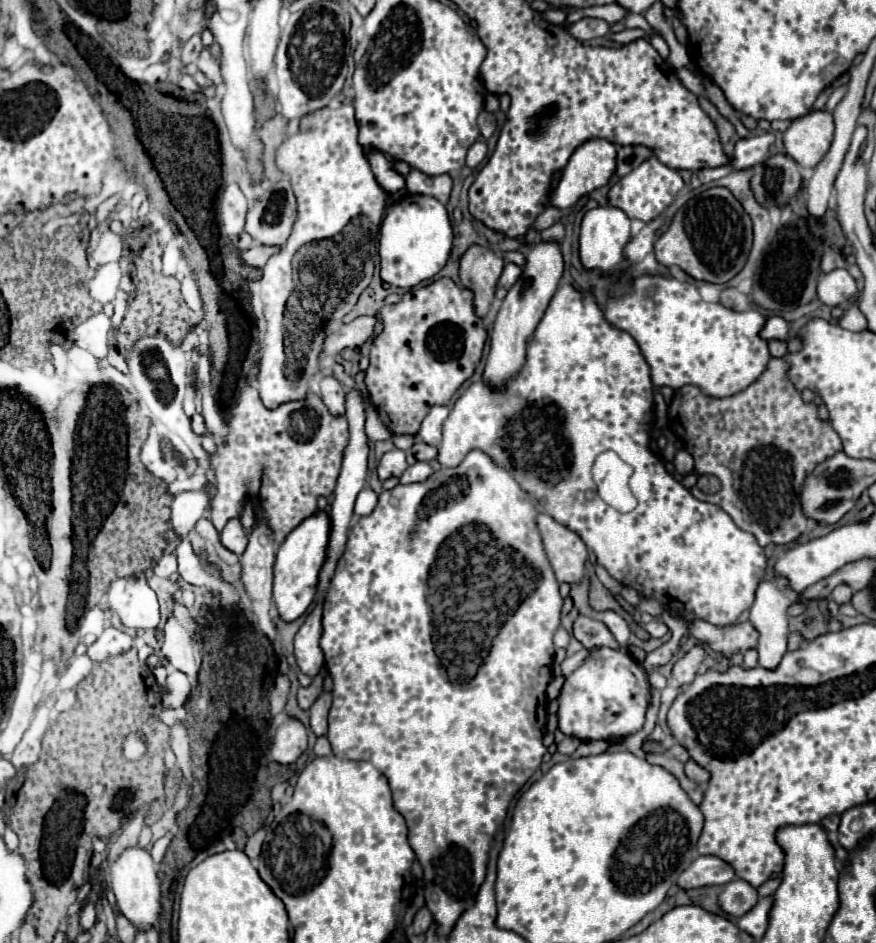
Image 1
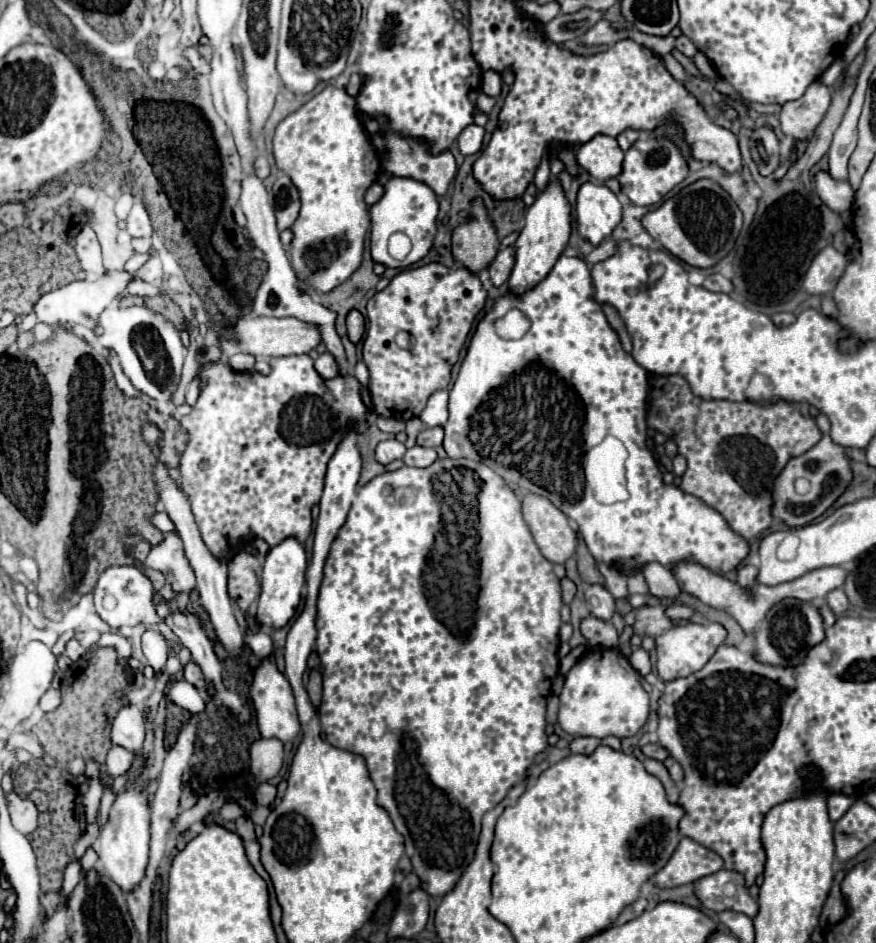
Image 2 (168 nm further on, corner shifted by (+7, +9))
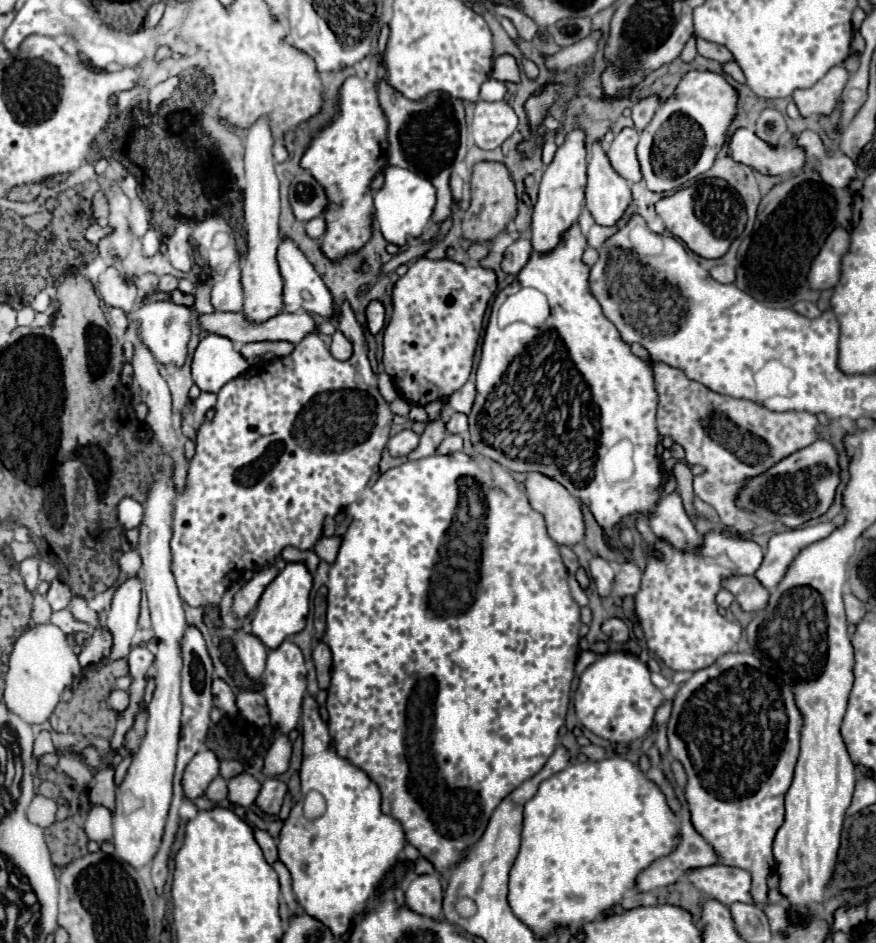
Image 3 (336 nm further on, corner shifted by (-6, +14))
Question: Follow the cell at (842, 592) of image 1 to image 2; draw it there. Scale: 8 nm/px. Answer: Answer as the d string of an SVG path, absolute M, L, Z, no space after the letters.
M843 589L831 591L831 593L827 595L827 605L829 605L829 609L831 609L837 617L843 615L843 613L847 611L847 607L849 607L849 601L847 601L847 595L843 593Z

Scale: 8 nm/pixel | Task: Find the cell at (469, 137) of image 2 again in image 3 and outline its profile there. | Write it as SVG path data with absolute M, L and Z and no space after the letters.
M478 102L472 120L472 138L478 148L498 148L518 126L518 118L510 104L500 102Z

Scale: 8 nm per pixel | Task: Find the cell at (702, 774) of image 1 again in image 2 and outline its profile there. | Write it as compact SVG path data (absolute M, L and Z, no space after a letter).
M665 759L663 761L663 765L667 767L667 771L669 771L669 775L671 775L671 779L675 781L675 783L681 783L683 781L683 769L681 769L681 765L675 761L675 759Z

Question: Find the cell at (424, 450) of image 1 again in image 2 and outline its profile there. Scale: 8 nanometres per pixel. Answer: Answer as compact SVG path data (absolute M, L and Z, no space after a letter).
M427 427L419 433L417 443L423 447L439 447L443 443L443 427Z

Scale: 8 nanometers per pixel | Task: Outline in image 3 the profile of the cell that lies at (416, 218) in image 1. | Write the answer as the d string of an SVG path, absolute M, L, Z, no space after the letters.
M388 166L384 172L384 186L374 194L374 208L380 232L386 242L396 244L398 248L406 246L406 236L420 238L432 220L432 212L436 206L436 188L424 176L418 176L406 168Z

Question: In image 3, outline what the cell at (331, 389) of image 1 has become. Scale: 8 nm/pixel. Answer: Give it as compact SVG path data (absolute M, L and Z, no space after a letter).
M336 330L336 334L332 336L330 352L332 352L332 356L336 360L348 360L352 356L352 344L350 344L350 340L340 330Z

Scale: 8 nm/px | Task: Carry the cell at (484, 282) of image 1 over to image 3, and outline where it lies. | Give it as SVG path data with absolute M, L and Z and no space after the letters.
M500 162L476 164L470 180L470 194L472 194L472 202L470 202L472 206L464 214L462 236L470 242L494 240L516 218L516 190L506 166Z

